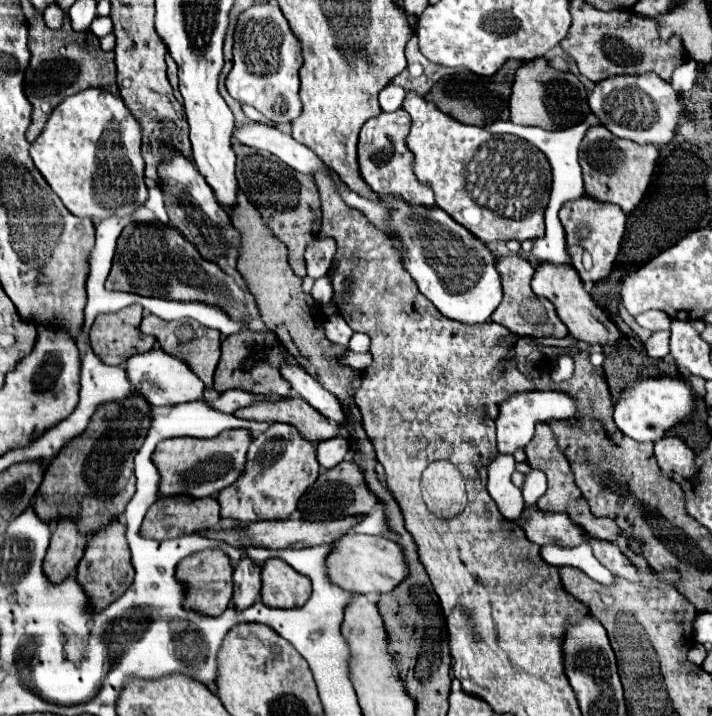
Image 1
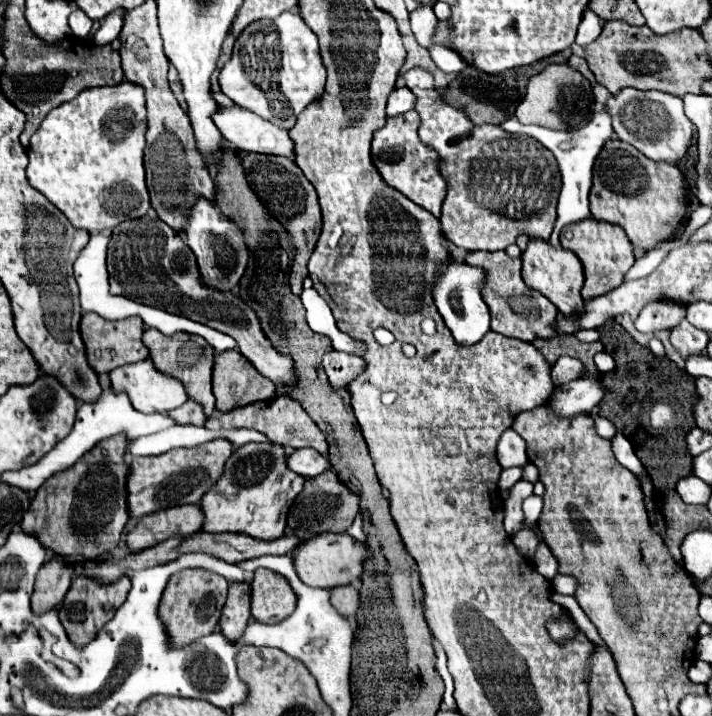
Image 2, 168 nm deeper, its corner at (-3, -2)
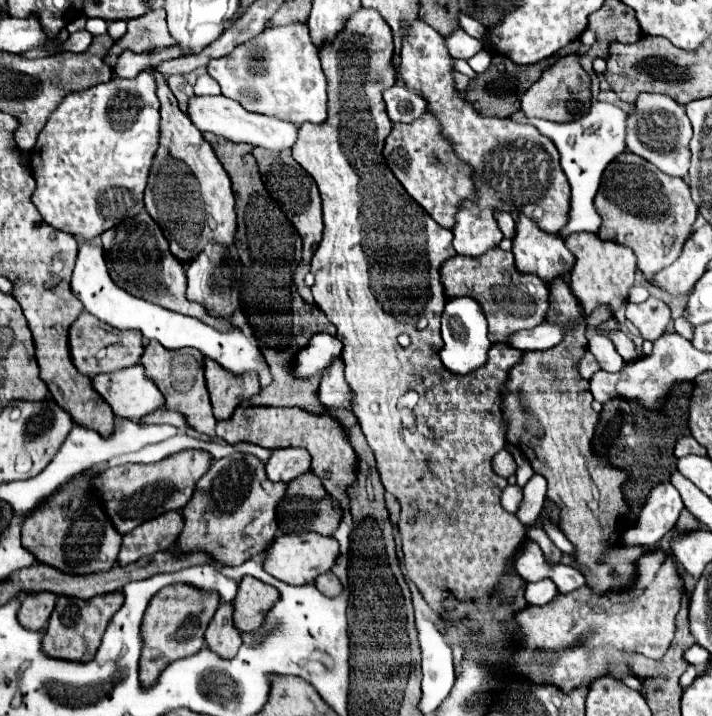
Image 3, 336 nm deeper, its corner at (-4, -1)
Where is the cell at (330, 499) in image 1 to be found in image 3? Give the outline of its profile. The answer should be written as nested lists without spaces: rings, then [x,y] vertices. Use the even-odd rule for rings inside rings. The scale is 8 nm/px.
[[[308,472],[300,478],[294,478],[288,484],[286,496],[282,498],[280,506],[276,508],[278,530],[284,532],[284,534],[290,534],[290,532],[296,532],[296,534],[300,534],[300,532],[318,532],[318,534],[324,534],[324,536],[332,536],[334,530],[340,526],[342,516],[344,516],[344,512],[340,508],[336,508],[332,500],[334,498],[326,492],[326,488],[322,486],[320,478],[314,472]]]

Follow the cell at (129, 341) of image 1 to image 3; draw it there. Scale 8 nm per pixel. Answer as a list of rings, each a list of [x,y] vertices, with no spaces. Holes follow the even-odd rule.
[[[82,312],[78,320],[70,326],[70,350],[72,350],[74,366],[82,374],[94,378],[96,374],[102,372],[116,372],[138,364],[144,352],[144,342],[138,330],[118,330],[96,320],[92,314]]]

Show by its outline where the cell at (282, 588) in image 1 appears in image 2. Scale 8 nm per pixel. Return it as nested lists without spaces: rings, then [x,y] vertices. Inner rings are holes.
[[[257,569],[251,581],[251,617],[257,623],[279,623],[295,611],[295,593],[289,583],[269,571]]]

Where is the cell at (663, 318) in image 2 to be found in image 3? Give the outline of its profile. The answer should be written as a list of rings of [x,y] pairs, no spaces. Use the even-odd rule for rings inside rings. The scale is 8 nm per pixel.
[[[648,298],[646,302],[640,304],[628,304],[626,318],[636,324],[640,330],[640,336],[644,340],[658,340],[660,334],[666,332],[666,326],[672,320],[670,306],[658,298]]]

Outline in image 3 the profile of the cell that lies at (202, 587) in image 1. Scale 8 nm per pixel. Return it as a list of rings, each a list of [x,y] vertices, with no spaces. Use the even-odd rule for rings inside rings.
[[[170,584],[152,598],[142,622],[144,650],[140,658],[140,678],[144,686],[156,682],[158,674],[170,662],[192,656],[204,646],[204,632],[218,606],[220,606],[218,592],[204,592],[192,584]]]

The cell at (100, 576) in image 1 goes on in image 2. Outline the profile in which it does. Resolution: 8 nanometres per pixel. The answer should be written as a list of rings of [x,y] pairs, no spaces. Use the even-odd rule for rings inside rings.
[[[83,575],[75,577],[71,581],[71,589],[65,595],[65,601],[59,607],[59,621],[67,631],[67,637],[71,639],[73,645],[83,647],[87,645],[91,639],[95,639],[95,635],[101,631],[101,627],[115,615],[115,611],[123,605],[127,593],[131,589],[131,581],[127,577],[121,577],[119,581],[111,583],[111,585],[99,585]]]

